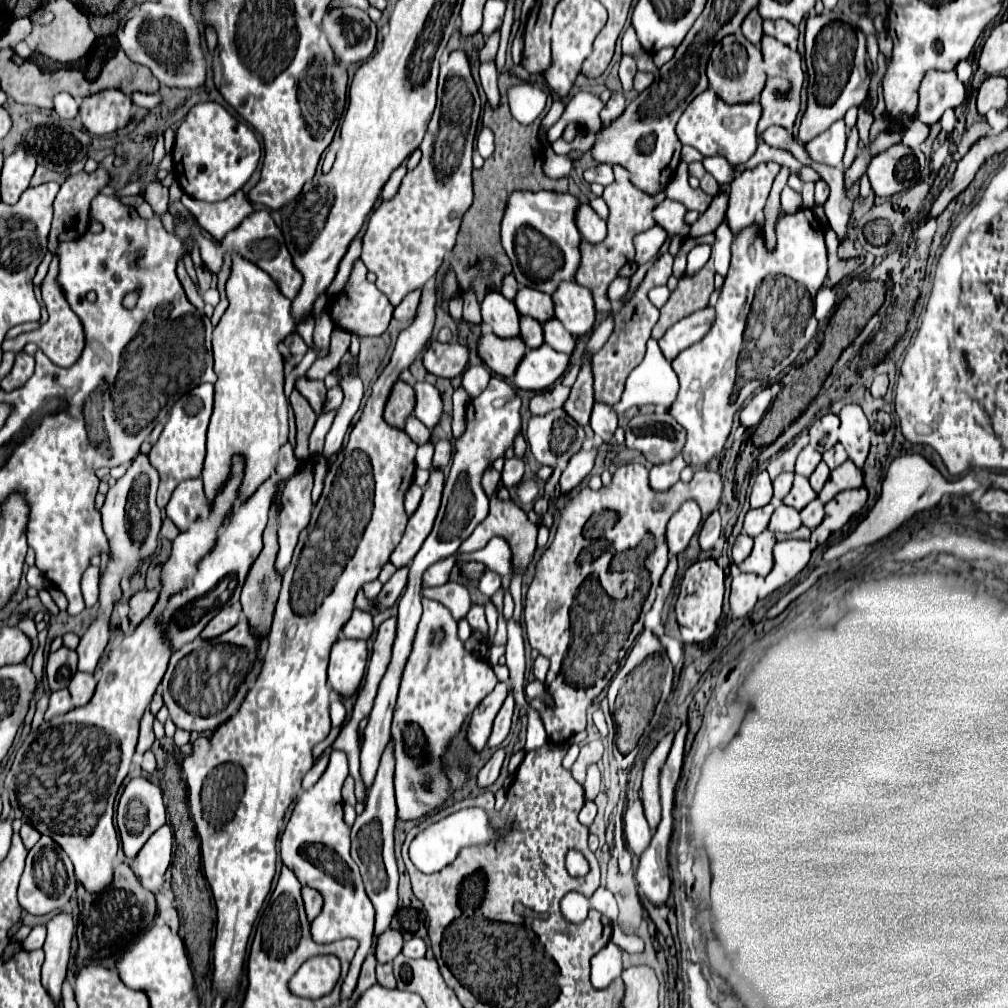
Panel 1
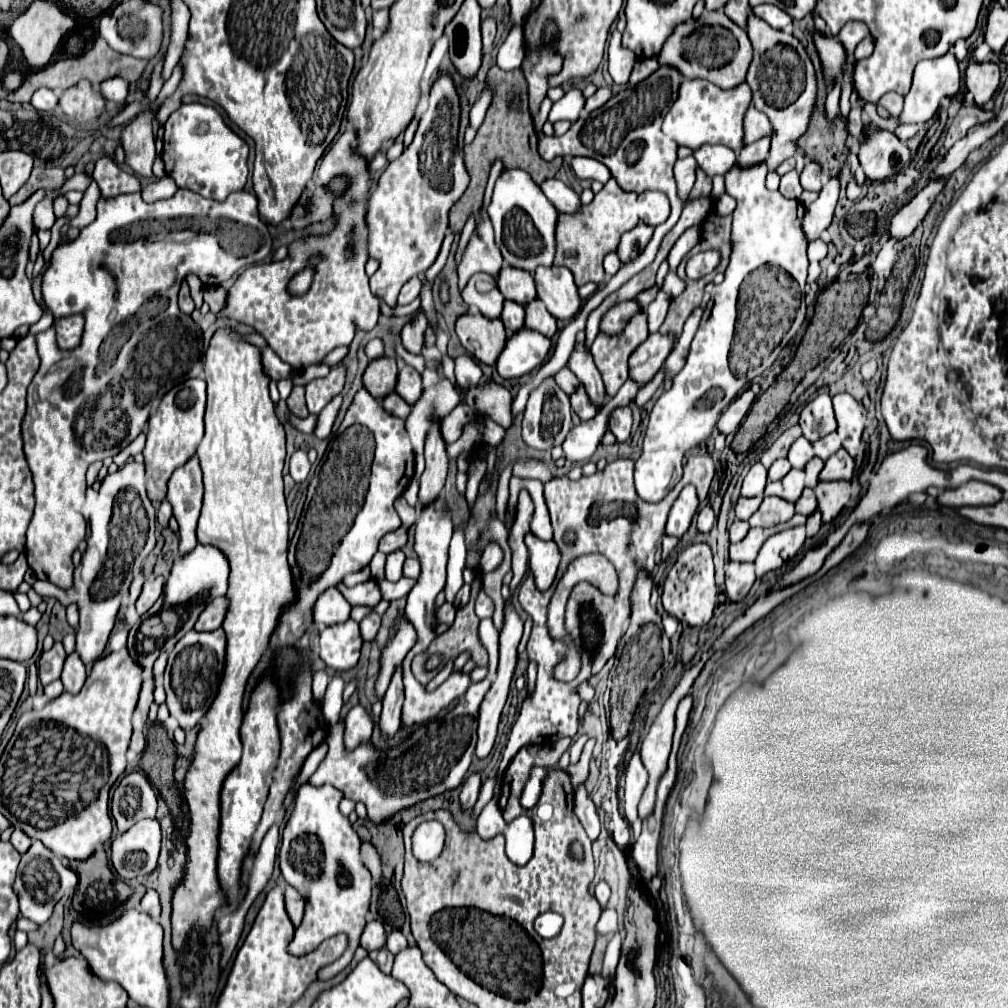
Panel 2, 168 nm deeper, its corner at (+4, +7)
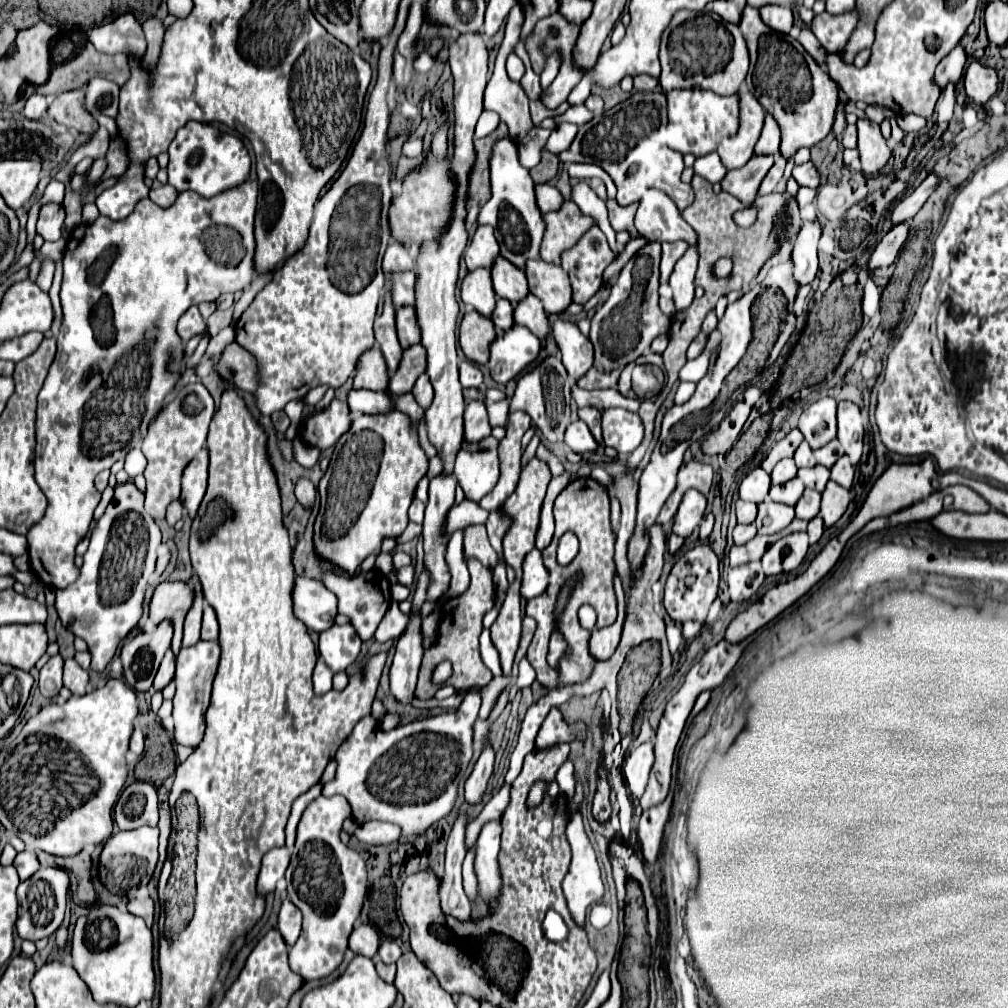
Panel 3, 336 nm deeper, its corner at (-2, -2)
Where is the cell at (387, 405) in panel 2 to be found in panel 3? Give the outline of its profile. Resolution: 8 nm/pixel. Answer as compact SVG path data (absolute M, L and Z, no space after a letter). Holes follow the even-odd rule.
M352 389L348 393L348 405L352 411L362 411L370 415L378 413L390 413L394 411L394 399L388 393L376 393L376 391L366 391L366 389Z

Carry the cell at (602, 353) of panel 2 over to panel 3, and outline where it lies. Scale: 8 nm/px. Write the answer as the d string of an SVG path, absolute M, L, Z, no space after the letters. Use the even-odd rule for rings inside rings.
M590 369L590 373L586 373L578 385L584 389L618 389L618 377L610 371Z

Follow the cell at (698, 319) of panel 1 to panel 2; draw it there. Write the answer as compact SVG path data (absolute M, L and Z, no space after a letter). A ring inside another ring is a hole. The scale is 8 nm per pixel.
M660 332L650 334L628 358L630 378L634 378L640 384L648 384L654 378L654 374L662 368L664 360L668 358L672 342L674 340L668 334L666 336Z

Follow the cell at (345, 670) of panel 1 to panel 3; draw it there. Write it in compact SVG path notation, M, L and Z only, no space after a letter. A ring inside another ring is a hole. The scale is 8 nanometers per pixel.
M334 625L320 633L318 651L332 673L346 671L360 655L360 637L352 625Z

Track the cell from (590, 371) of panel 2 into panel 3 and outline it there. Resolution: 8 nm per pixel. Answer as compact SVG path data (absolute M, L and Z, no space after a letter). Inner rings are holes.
M556 321L552 325L552 335L560 347L562 363L568 375L574 381L582 379L594 363L594 349L590 339L584 337L574 323L566 323L566 321Z

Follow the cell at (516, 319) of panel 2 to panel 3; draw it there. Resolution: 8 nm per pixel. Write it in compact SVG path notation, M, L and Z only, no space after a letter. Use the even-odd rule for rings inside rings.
M498 299L496 309L494 309L494 313L492 313L492 321L494 321L494 325L496 325L496 333L498 333L498 335L502 335L502 333L506 333L508 329L512 329L512 325L514 325L514 307L510 305L510 301Z

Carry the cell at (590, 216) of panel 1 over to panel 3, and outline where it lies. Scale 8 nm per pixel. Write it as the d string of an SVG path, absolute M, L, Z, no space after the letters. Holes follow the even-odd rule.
M536 185L536 201L538 207L542 209L542 213L550 213L550 211L558 211L564 203L562 193L554 187L554 185Z

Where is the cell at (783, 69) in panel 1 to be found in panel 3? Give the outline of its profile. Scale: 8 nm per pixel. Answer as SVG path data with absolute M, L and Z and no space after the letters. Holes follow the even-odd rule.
M754 7L744 9L740 29L746 39L758 39L758 61L752 71L752 85L754 85L752 95L758 99L764 111L776 119L782 131L780 153L788 161L796 155L800 147L814 147L832 131L834 111L838 105L836 85L830 79L830 75L822 71L818 65L816 77L812 77L800 43L790 39L788 35L774 33L770 27L766 27L758 15L758 9Z

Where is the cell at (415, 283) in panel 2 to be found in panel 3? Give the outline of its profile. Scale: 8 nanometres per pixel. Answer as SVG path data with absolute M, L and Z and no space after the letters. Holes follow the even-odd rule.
M412 271L394 273L390 289L394 291L394 305L398 309L416 303L416 275Z

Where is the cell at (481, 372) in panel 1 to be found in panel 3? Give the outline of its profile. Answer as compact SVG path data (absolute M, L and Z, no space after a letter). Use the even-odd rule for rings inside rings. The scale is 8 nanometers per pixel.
M472 361L460 363L460 383L462 387L480 387L482 385L482 371Z

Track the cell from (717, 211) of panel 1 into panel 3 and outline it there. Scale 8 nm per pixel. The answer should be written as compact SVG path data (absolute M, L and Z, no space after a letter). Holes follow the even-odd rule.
M692 245L678 259L678 263L674 267L674 273L670 275L670 287L674 291L676 309L686 309L694 299L696 265L698 265L698 249L696 249L696 245Z

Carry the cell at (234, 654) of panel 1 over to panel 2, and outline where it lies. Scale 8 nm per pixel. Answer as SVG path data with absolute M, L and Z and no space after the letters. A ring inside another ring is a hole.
M222 628L214 632L190 630L170 652L168 666L164 672L164 688L168 696L166 704L182 730L194 728L202 720L202 716L208 712L220 684L224 652L226 652L226 634Z

